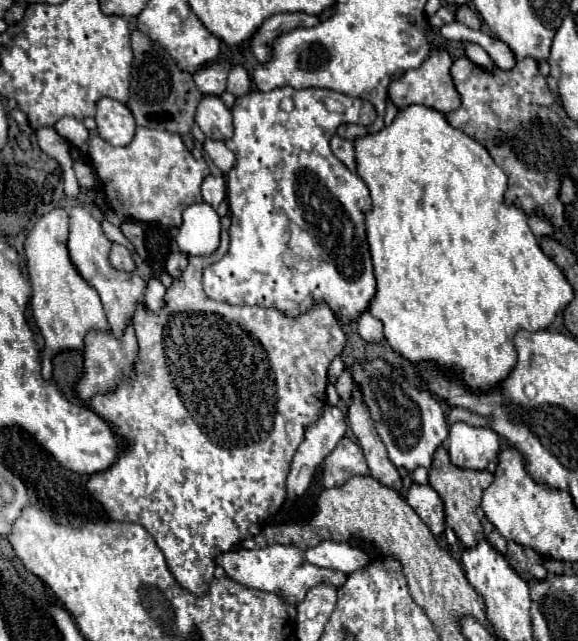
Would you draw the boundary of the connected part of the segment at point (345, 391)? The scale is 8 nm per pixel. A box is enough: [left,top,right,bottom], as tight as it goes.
[335,371,353,401]

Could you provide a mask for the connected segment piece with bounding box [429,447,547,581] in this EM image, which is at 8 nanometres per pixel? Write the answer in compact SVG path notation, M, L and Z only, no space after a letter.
M439 447L435 457L433 457L433 467L431 467L431 473L429 473L429 485L439 493L443 501L443 507L445 507L445 522L449 525L455 535L459 537L459 541L465 545L465 547L473 547L481 537L485 537L493 549L497 549L499 553L507 553L511 557L515 557L523 567L525 567L525 573L529 575L529 579L537 579L537 581L543 581L547 577L547 569L543 567L543 559L539 553L535 553L533 549L527 549L527 547L521 547L513 541L507 541L505 537L501 537L497 533L497 529L489 523L489 519L483 515L481 511L481 493L491 485L493 481L493 475L489 471L471 471L471 469L459 469L455 465L451 465L449 461L449 453L445 447Z

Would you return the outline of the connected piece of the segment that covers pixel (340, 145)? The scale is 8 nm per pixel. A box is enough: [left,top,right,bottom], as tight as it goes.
[331,135,357,173]

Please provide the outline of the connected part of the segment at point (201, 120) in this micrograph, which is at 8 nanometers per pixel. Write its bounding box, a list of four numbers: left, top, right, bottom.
[197,95,233,141]

